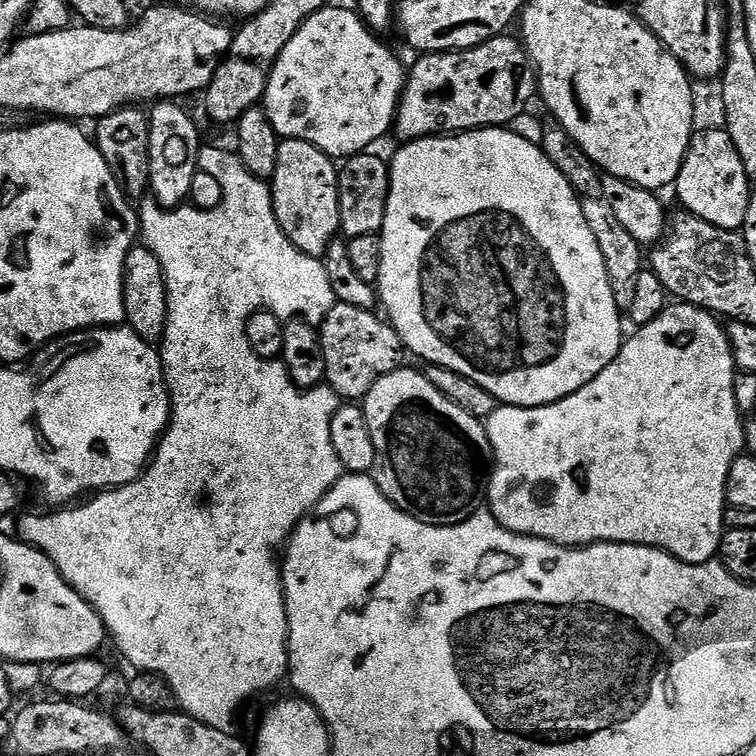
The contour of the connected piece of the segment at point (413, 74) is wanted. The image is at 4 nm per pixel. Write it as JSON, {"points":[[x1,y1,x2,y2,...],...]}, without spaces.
{"points":[[505,34,503,36,495,36,492,40,482,42,473,48,464,48,461,52,433,52,424,54,419,57,413,68,409,67,406,72,404,81,404,90,400,94,400,104,396,108,396,119,394,121,395,135,400,135,401,141,420,140,424,136,442,136,445,134,455,134,458,132,475,132,478,128,494,128,497,126,511,125,511,120,516,120,524,112,524,107,535,97,538,92,538,81,536,78,536,70,532,67,532,60,528,57,528,51,524,49,523,43,515,35]]}

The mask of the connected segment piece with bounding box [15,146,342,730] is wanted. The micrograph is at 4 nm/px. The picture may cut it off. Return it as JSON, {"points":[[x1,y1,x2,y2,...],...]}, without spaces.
{"points":[[208,146,201,147,200,150,200,167,199,171,211,174,213,178,218,178,218,183,222,186,222,202,214,210,206,210,205,212,200,208,193,208,191,206,181,206,179,208,162,208,157,200,151,198,145,199,144,205,139,205,138,208,138,236,142,241,143,247,148,248,153,254,154,258,158,258,158,262,162,262,162,274,166,282,166,294,168,295,168,321,166,322,166,330,164,331,164,338,159,345,158,351,160,354,160,361,164,367,164,382,168,387,168,395,171,397,172,403,172,419,168,422,168,429,164,431,164,435,160,437,160,443,156,445,155,452,152,453,146,467,141,471,140,476,134,482,123,484,121,488,109,488,101,491,99,494,93,495,89,504,81,503,79,506,68,506,63,510,52,510,49,516,24,516,16,524,15,535,19,537,25,544,29,544,31,548,36,548,39,552,45,552,50,558,50,562,54,562,54,566,62,574,62,578,66,578,69,586,75,590,86,602,90,602,90,606,102,618,104,623,104,631,116,643,116,648,129,660,130,663,136,667,140,672,151,672,154,676,161,676,166,683,172,688,172,693,176,696,176,703,188,715,193,716,198,722,202,722,206,726,214,726,215,728,223,728,225,730,231,729,232,723,236,720,236,711,247,702,251,696,256,696,259,692,268,692,281,679,282,681,288,675,288,611,286,610,286,602,284,601,284,581,282,579,282,568,278,563,278,556,276,560,276,547,283,545,285,541,291,537,295,532,296,527,300,525,301,520,308,515,309,512,315,508,317,502,322,499,328,491,330,491,337,480,342,475,342,469,338,462,338,454,334,454,334,442,330,442,330,422,334,418,334,414,340,409,342,403,336,391,327,386,318,388,300,389,299,386,290,378,290,374,286,370,286,366,280,360,263,360,258,358,258,354,254,354,254,350,250,350,250,342,246,338,246,322,256,312,272,312,279,320,285,322,297,319,302,319,308,324,320,325,326,318,326,314,330,314,332,307,337,304,337,298,334,290,330,287,330,278,326,274,326,266,323,259,311,256,310,254,302,254,302,250,298,250,298,246,294,246,294,242,290,242,290,238,286,238,286,234,282,230,282,226,278,226,278,218,274,214,274,202,272,201,272,189,265,181,260,180,254,174,250,174,250,170,246,170,246,166,241,162,239,155,235,151,229,150,227,152,224,148,208,148]]}

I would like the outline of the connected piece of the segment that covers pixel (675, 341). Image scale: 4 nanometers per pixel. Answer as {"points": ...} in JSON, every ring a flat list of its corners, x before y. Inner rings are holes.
{"points":[[673,303,654,322,637,327,632,337,620,345,620,352,586,386,553,404,537,408,497,406,486,421,490,449,490,475,486,480,487,511,499,524,514,534,533,536,564,548,582,548,585,544,641,544,661,548,687,564,706,564,717,559,720,539,724,537,724,509,727,505,726,478,734,458,746,448,746,424,734,398,736,358,732,354,725,325,713,313,692,304]]}

